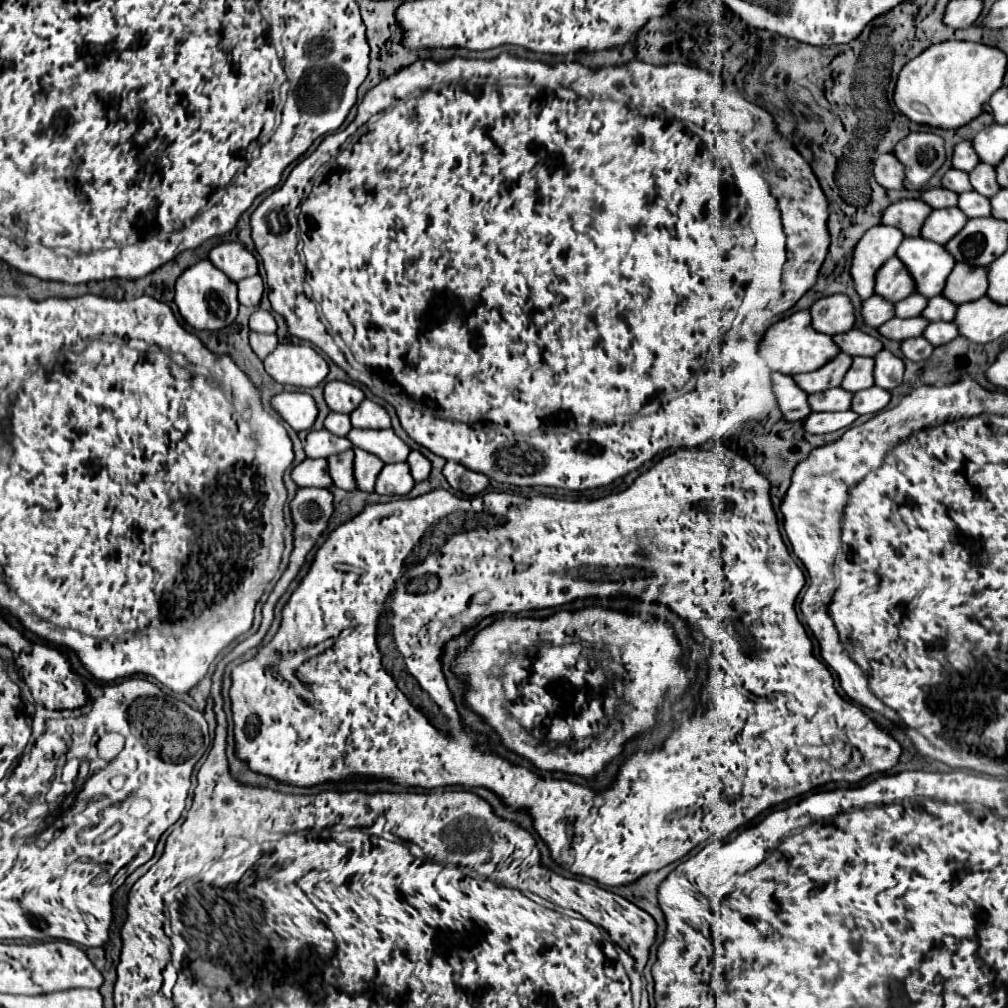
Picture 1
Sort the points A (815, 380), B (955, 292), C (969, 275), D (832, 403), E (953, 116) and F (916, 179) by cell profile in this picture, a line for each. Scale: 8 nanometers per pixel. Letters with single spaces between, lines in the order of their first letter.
A
B C
D
E
F

